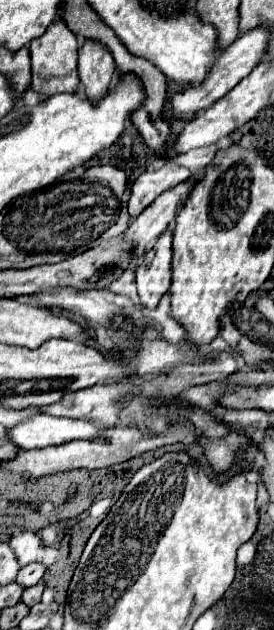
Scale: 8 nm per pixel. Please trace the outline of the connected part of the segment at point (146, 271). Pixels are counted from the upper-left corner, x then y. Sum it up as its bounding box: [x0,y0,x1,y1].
[136,232,172,310]

